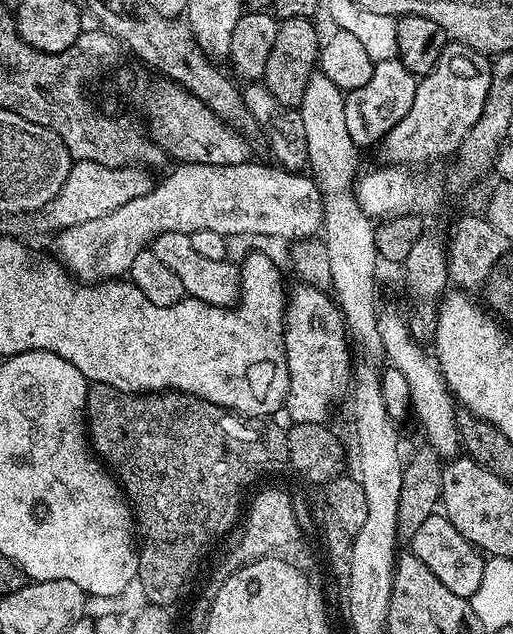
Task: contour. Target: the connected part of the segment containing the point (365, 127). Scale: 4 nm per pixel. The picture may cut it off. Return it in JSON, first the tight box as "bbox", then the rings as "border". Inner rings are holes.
{"bbox":[344,58,417,149],"border":[[[398,58],[386,59],[375,64],[373,77],[361,85],[361,89],[348,91],[345,95],[344,109],[346,128],[359,149],[371,147],[378,144],[409,113],[413,105],[417,77],[405,69],[405,65],[399,62]]]}

